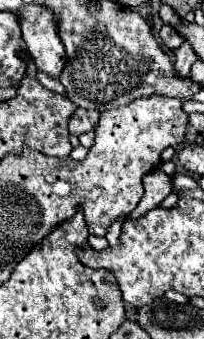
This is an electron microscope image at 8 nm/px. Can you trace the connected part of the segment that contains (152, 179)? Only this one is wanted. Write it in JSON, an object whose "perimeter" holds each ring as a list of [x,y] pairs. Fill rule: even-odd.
{"perimeter":[[[159,168],[155,172],[149,172],[145,176],[143,186],[145,186],[145,194],[143,194],[141,202],[137,204],[137,208],[127,216],[127,220],[133,218],[133,216],[139,216],[139,212],[149,212],[155,206],[161,206],[161,202],[173,192],[173,188],[171,188],[171,176],[167,176]]]}

